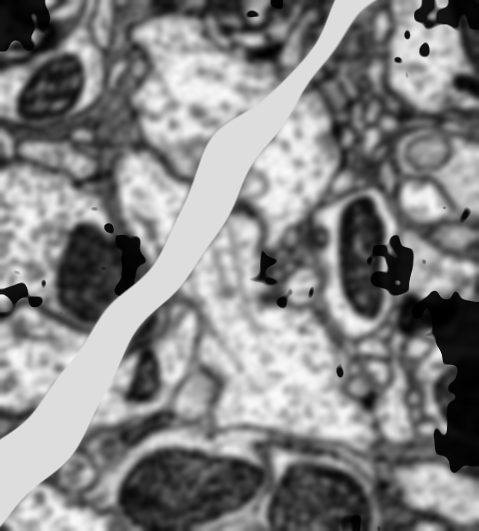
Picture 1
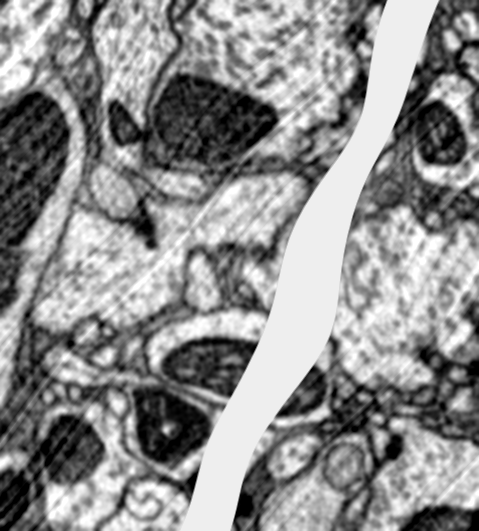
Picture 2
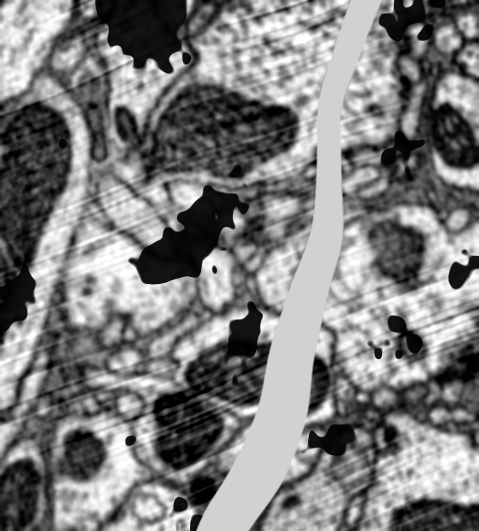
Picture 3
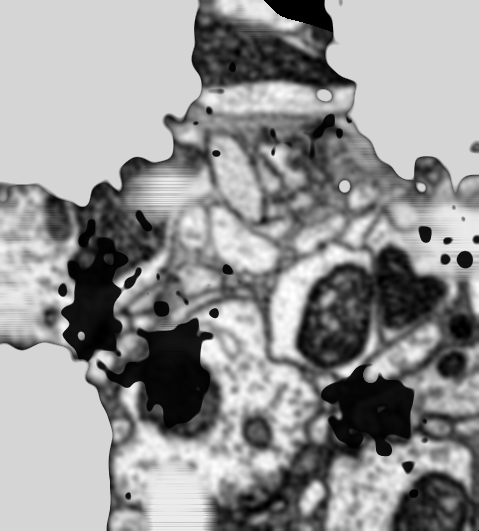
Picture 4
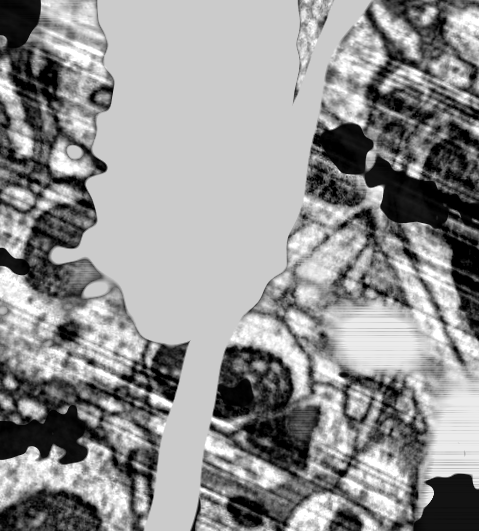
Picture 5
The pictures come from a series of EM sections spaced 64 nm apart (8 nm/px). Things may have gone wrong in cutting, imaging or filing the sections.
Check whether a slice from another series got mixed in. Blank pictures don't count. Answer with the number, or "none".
none

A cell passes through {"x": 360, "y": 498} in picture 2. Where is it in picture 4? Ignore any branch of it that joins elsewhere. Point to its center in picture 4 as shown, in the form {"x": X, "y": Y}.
{"x": 437, "y": 428}

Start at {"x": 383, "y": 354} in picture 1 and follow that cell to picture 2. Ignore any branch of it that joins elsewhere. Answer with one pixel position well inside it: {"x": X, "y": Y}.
{"x": 133, "y": 348}

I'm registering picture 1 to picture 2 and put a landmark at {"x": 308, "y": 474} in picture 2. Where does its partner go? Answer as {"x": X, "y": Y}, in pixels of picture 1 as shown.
{"x": 439, "y": 184}

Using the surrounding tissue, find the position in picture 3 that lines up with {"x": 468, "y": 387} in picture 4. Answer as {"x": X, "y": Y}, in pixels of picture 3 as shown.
{"x": 303, "y": 529}

